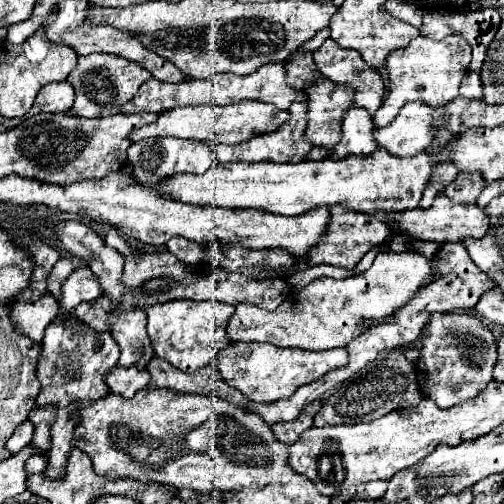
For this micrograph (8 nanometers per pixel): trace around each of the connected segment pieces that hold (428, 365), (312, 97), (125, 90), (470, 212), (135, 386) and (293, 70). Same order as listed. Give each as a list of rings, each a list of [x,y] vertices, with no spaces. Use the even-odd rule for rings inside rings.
[[[435,313],[429,317],[421,335],[421,357],[415,361],[415,373],[423,395],[447,409],[455,403],[475,399],[493,379],[497,361],[497,343],[487,325],[471,313]]]
[[[323,77],[319,83],[311,83],[305,93],[309,95],[307,139],[311,145],[325,145],[333,149],[339,141],[341,119],[349,109],[355,91],[345,83],[331,83],[331,79]]]
[[[87,55],[79,57],[79,65],[67,81],[75,87],[75,103],[71,111],[77,117],[109,117],[115,113],[121,113],[121,107],[131,101],[141,87],[143,81],[147,81],[151,75],[147,69],[143,69],[139,63],[121,59],[117,55]]]
[[[445,195],[435,197],[433,205],[427,211],[423,211],[423,209],[405,211],[399,217],[395,217],[395,221],[399,223],[401,233],[407,233],[421,241],[435,241],[435,243],[465,241],[469,237],[481,239],[483,235],[487,235],[487,227],[489,227],[487,213],[483,209],[479,209],[475,203],[473,205],[457,205],[457,203],[451,203]]]
[[[117,365],[113,371],[105,375],[105,381],[113,393],[123,395],[125,399],[133,397],[135,391],[149,385],[149,373],[139,371],[137,367],[121,367]]]
[[[303,53],[303,55],[297,55],[291,61],[287,61],[287,83],[291,83],[291,87],[305,89],[311,81],[315,81],[319,77],[319,71],[317,71],[311,55],[313,53]]]

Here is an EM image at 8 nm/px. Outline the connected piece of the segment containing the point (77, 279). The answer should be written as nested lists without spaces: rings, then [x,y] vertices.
[[[81,267],[63,281],[59,305],[61,311],[71,313],[81,301],[93,301],[97,297],[101,297],[101,289],[95,275],[89,271],[89,267]]]

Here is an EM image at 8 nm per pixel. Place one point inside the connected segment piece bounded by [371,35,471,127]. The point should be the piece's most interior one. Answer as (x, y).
(429, 71)

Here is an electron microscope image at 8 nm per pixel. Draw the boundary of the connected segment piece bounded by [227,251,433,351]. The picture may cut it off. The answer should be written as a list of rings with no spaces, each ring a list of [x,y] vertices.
[[[379,251],[375,263],[361,275],[347,279],[319,277],[287,297],[275,311],[263,311],[251,303],[239,303],[227,325],[231,341],[273,343],[275,347],[301,347],[311,351],[347,347],[355,335],[363,335],[373,323],[387,319],[393,311],[409,303],[415,291],[431,283],[431,261],[419,253]]]

